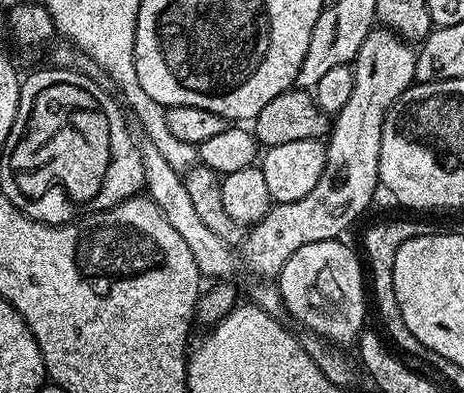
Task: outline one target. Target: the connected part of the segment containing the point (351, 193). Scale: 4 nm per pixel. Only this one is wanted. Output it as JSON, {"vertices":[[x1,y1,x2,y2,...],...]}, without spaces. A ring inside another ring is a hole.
{"vertices":[[383,27,373,28,366,35,366,43,358,51,352,65,354,75,354,91,350,91,350,100,346,107,335,114,330,125,330,132,326,137,324,150,326,151,326,167,314,183,314,191,310,195,302,195,302,199,294,199,294,203,273,204,272,209,257,225,247,230,242,242,242,261,264,279,275,278,282,271,286,259,298,251,298,247,306,247,306,243,322,243,323,241,337,240,364,212,372,201,376,189,380,185,380,172,378,171,378,155,382,147,382,123,388,108,414,84,416,78,417,50,403,37]]}

